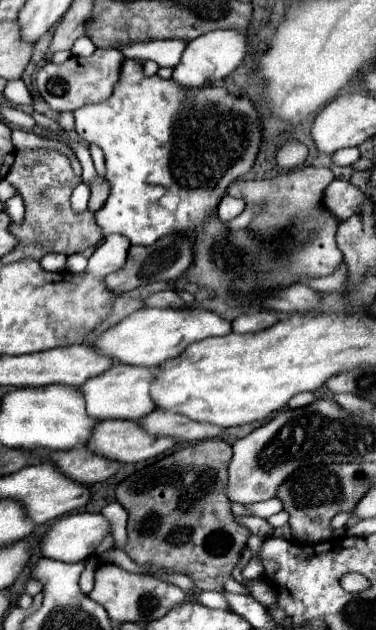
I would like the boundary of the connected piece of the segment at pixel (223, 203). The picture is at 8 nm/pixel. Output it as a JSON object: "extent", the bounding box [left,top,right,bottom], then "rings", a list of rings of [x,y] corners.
{"extent":[218,196,244,222],"rings":[[[224,196],[218,204],[218,218],[222,222],[228,222],[232,218],[236,218],[240,212],[244,210],[244,202],[238,200],[238,198],[232,198],[232,196]]]}

